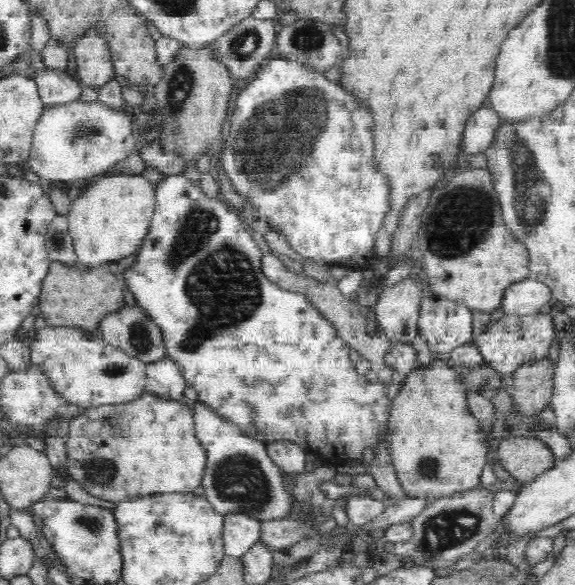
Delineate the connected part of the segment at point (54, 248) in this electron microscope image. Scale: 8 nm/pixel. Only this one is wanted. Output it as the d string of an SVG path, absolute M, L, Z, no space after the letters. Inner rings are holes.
M57 216L48 225L45 234L45 245L48 259L51 262L58 262L67 267L78 266L78 258L72 246L68 221L65 216Z

